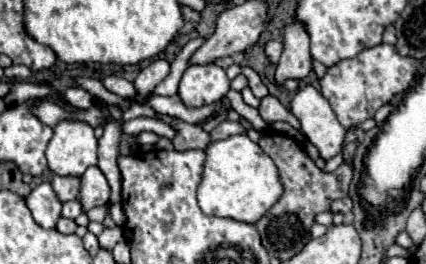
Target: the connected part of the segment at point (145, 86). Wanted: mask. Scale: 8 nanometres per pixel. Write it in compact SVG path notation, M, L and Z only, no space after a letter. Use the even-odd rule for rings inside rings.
M154 60L150 66L146 66L134 80L134 88L136 88L134 102L140 102L144 96L148 96L168 76L168 72L170 72L170 64L166 60Z

